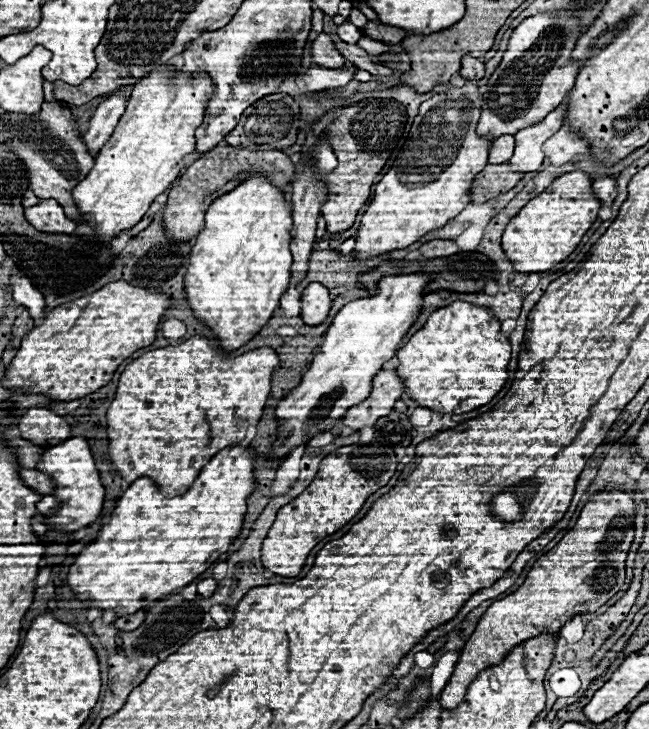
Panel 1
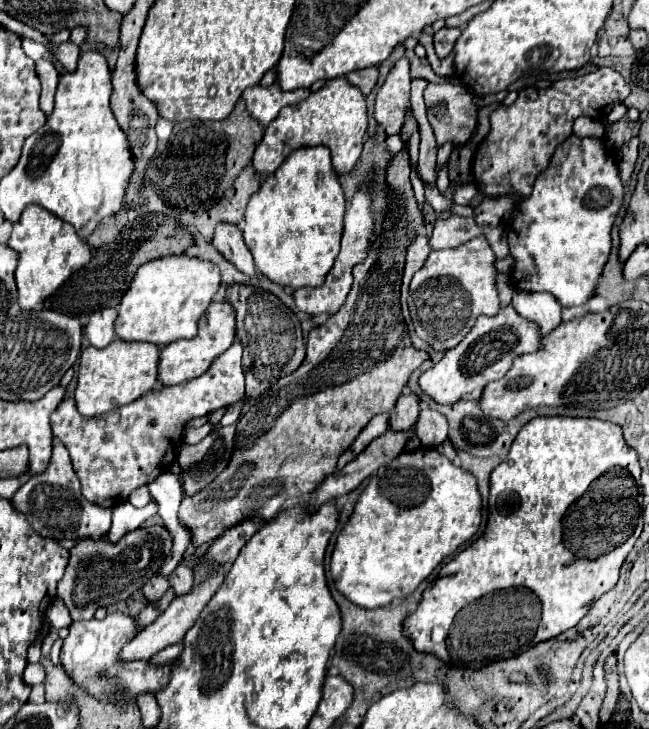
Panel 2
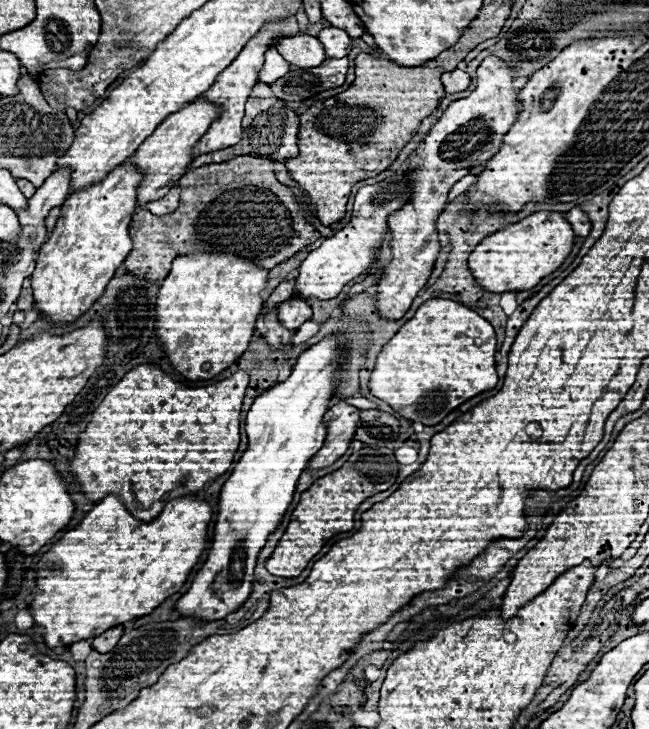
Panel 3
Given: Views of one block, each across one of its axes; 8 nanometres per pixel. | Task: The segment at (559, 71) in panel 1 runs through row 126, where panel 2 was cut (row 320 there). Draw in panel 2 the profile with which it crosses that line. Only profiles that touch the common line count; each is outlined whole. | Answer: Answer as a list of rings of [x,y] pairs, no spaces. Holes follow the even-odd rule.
[[[512,306],[500,308],[496,316],[478,316],[468,336],[452,350],[444,352],[442,360],[430,370],[420,374],[418,386],[438,404],[454,404],[462,394],[482,390],[488,382],[500,380],[512,366],[512,360],[526,352],[540,348],[538,326],[520,318]]]

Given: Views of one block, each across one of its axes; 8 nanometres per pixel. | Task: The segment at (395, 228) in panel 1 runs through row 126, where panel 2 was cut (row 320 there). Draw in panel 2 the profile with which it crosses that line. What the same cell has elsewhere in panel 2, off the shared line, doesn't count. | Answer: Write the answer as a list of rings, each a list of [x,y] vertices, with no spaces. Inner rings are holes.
[[[486,236],[472,238],[456,248],[432,250],[428,254],[424,266],[414,274],[408,294],[412,324],[420,340],[430,344],[436,352],[446,352],[472,330],[480,314],[494,316],[500,310],[494,260],[496,258]]]

